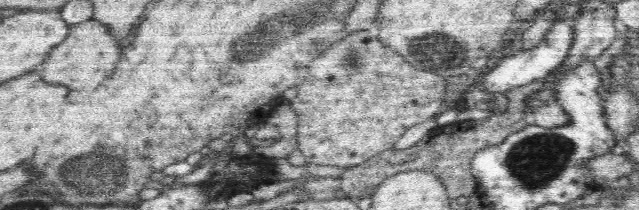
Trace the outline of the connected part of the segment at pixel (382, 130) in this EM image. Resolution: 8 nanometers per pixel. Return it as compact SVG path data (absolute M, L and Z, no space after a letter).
M376 28L347 34L327 47L311 61L307 76L296 88L297 96L291 101L291 107L298 117L297 149L305 156L306 163L349 168L393 149L406 130L434 119L443 111L446 91L442 76L416 69L405 57L384 46L377 38Z

